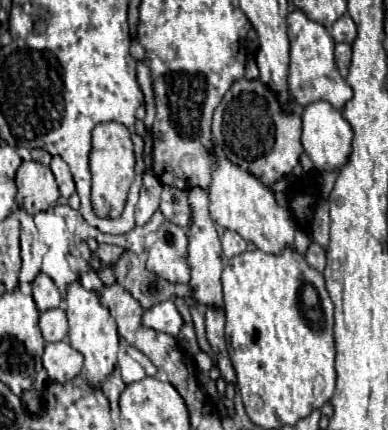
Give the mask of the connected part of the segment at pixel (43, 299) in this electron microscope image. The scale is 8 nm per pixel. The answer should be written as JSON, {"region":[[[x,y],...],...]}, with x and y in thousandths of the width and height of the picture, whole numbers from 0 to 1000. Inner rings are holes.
{"region":[[[103,635],[88,653],[82,653],[82,677],[88,677],[88,700],[98,709],[103,723],[124,723],[124,719],[144,719],[155,709],[155,681],[149,681],[149,667],[144,658]]]}

